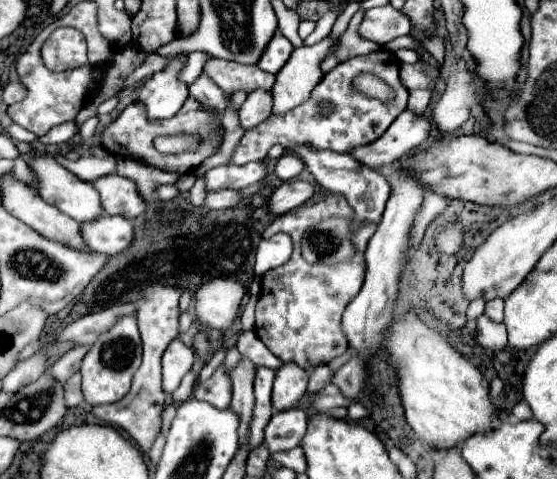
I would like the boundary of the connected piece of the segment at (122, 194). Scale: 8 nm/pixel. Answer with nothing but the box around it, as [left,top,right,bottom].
[93,175,145,219]

